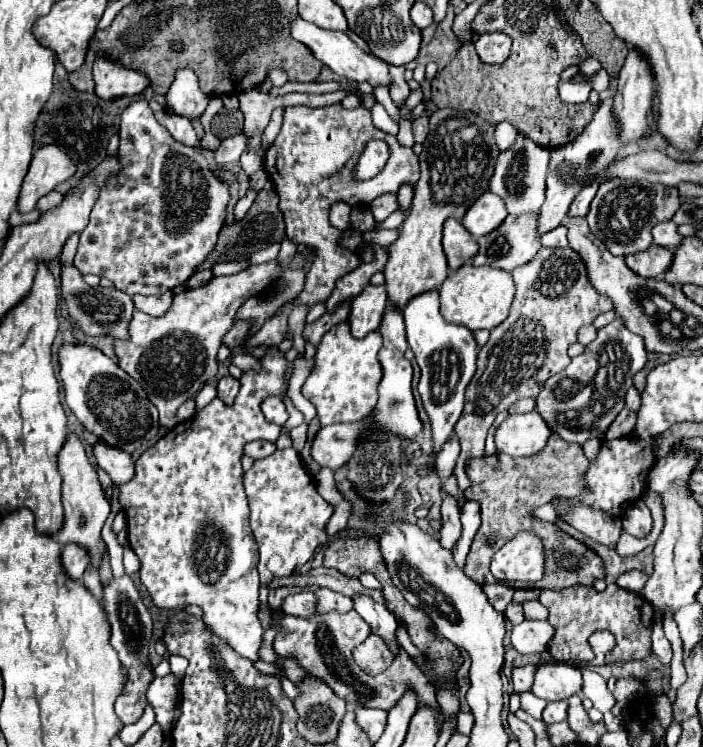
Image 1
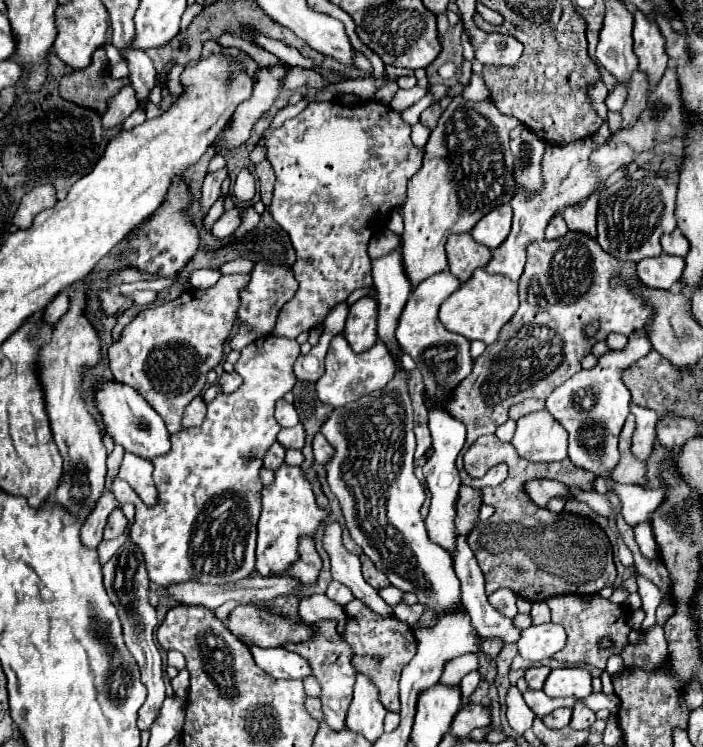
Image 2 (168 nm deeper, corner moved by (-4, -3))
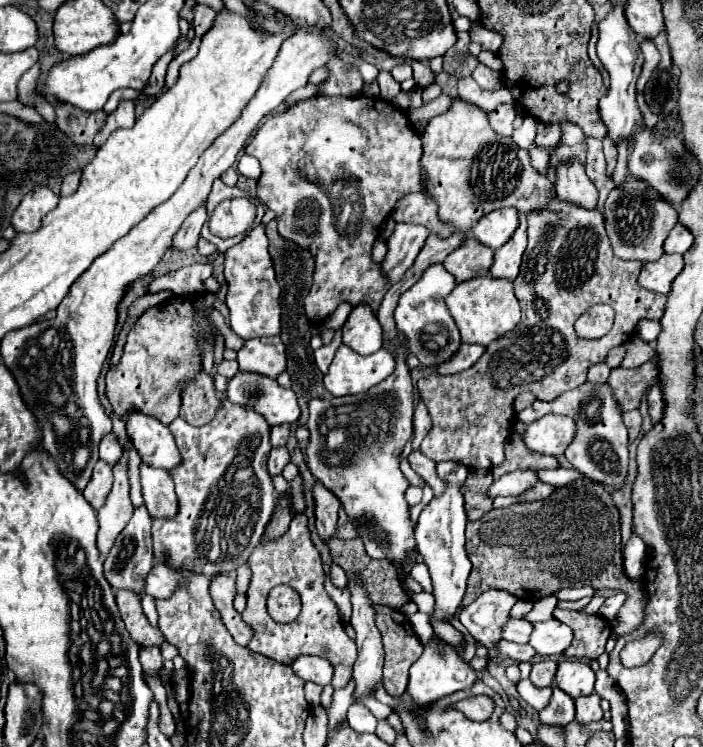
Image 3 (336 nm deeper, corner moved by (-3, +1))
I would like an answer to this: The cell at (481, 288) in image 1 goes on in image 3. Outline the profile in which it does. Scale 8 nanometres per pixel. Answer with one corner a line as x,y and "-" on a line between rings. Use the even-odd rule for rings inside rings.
478,276
472,280
460,282
448,294
446,302
448,302
448,310
450,310
452,318
456,320
462,342
468,342
468,344
488,346
498,336
514,330
514,326
520,322
520,316
522,316
518,298
514,296
514,284
504,278

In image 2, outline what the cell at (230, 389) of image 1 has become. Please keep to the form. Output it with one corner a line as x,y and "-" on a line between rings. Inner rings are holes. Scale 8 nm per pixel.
233,372
233,374
223,374
221,378
219,378
219,386
221,386
221,390
223,392
227,392
227,394
231,394
231,392
235,392
239,386
241,386
241,376
237,374
237,372

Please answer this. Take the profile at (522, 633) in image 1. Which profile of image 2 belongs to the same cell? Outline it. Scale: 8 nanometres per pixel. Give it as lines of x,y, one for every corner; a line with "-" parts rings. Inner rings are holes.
553,622
529,626
521,632
521,638
517,640
519,654
525,660
539,662
543,658
551,658
555,652
559,652
565,646
565,628

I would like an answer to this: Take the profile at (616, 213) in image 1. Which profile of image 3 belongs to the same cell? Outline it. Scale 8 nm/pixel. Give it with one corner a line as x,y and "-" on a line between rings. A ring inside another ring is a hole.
628,178
622,188
614,188
604,206
606,230
614,248
614,254
622,260
640,260
652,262
658,260
664,250
664,238
668,238
672,226
678,222
678,212
668,206
646,182

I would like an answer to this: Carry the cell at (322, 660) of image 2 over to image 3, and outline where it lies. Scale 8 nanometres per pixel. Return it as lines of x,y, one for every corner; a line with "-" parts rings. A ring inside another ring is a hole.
302,512
294,514
288,530
280,538
276,538
276,542
270,542
268,546
260,544
252,552
248,562
252,568
252,582
246,594
248,606
242,614
242,620
254,632
252,640
248,642
248,650
286,665
304,654
326,658
334,666
332,686
334,688
346,686
352,676
352,666
356,662
356,642
348,638
344,630
344,622
340,620
340,614
338,614
338,606
324,590
324,570
322,570
320,554
310,540
306,516
-
278,584
292,586
302,596
302,612
290,624
274,622
266,610
268,592

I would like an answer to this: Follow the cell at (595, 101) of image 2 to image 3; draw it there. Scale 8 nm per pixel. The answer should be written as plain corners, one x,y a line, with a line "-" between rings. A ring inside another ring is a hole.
604,138
604,154
606,154
606,174
608,174
608,178
612,178
612,172
616,168
618,152
616,152
616,144
608,138

